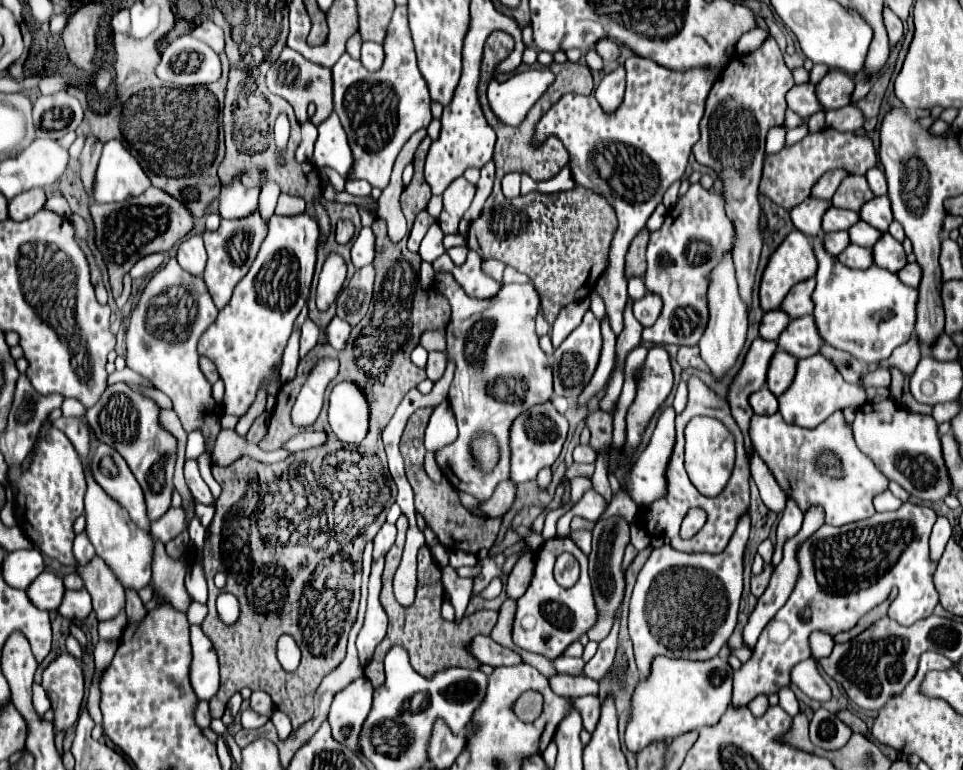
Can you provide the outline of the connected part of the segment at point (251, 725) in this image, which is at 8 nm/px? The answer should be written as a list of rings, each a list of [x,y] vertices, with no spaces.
[[[247,709],[247,711],[243,711],[243,715],[241,715],[243,729],[259,729],[259,727],[263,727],[267,721],[269,721],[269,717],[259,715],[259,713],[255,713],[253,709]]]

